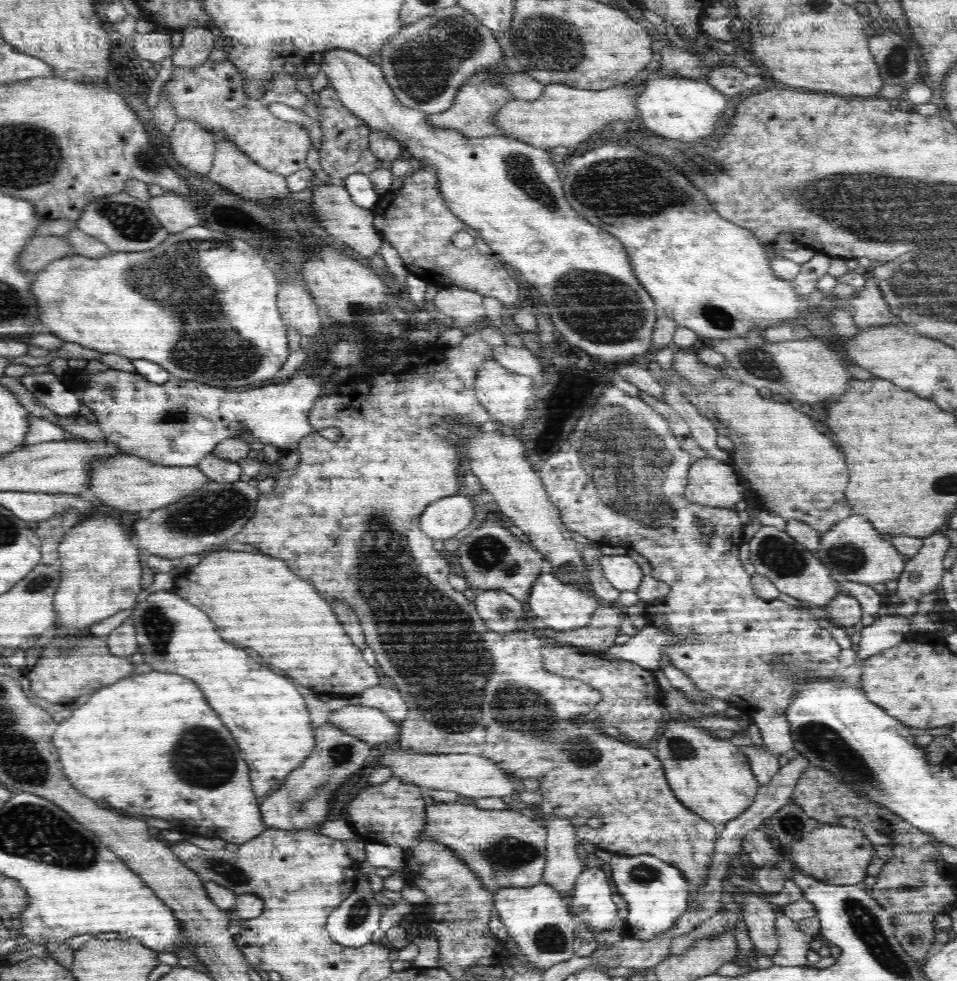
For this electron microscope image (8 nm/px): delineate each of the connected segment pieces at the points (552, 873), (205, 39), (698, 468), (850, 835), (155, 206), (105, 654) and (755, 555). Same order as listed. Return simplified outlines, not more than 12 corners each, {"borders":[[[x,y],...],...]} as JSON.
{"borders":[[[539,816],[547,830],[542,881],[569,898],[586,868],[568,818]],[[197,25],[180,32],[174,66],[194,69],[209,61],[216,31]],[[708,456],[689,466],[683,495],[730,509],[745,489],[731,463]],[[820,824],[793,843],[791,868],[862,882],[876,850],[862,828]],[[175,193],[147,203],[170,234],[200,224],[197,211]],[[98,636],[26,652],[32,692],[52,704],[136,674]],[[761,525],[749,562],[780,593],[819,608],[838,582],[786,532]]]}

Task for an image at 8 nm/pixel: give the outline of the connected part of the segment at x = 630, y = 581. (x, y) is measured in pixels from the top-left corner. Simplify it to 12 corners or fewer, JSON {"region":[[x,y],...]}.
{"region":[[626,555],[603,556],[605,578],[614,588],[636,591],[644,576]]}

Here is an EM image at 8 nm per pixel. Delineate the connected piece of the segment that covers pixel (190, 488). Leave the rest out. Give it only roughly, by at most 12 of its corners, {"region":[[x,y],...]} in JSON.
{"region":[[123,453],[92,462],[88,489],[143,515],[202,488],[197,466]]}

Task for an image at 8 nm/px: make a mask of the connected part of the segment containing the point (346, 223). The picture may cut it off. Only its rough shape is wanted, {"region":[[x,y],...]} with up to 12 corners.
{"region":[[345,186],[309,188],[314,213],[339,243],[363,257],[380,253],[374,209],[351,200]]}

